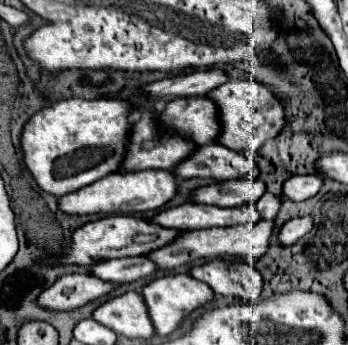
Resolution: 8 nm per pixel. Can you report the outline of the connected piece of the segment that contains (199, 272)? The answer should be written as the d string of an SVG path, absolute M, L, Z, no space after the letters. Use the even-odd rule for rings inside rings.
M212 259L204 265L192 267L190 275L198 281L204 281L218 295L238 297L248 303L260 301L262 275L248 263Z

